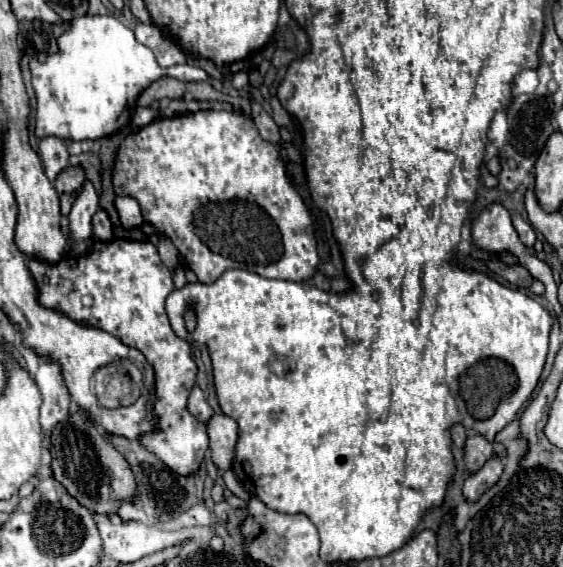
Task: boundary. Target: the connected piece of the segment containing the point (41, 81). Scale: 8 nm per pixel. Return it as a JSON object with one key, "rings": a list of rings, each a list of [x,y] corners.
{"rings":[[[77,16],[71,20],[69,28],[57,38],[59,52],[51,54],[45,62],[31,60],[29,68],[33,74],[33,88],[37,96],[37,116],[35,116],[35,136],[59,136],[61,140],[99,140],[111,136],[131,121],[131,112],[135,110],[137,96],[163,76],[171,76],[183,82],[207,80],[207,72],[191,64],[177,64],[161,68],[155,60],[155,54],[135,40],[131,28],[123,26],[115,16]]]}

